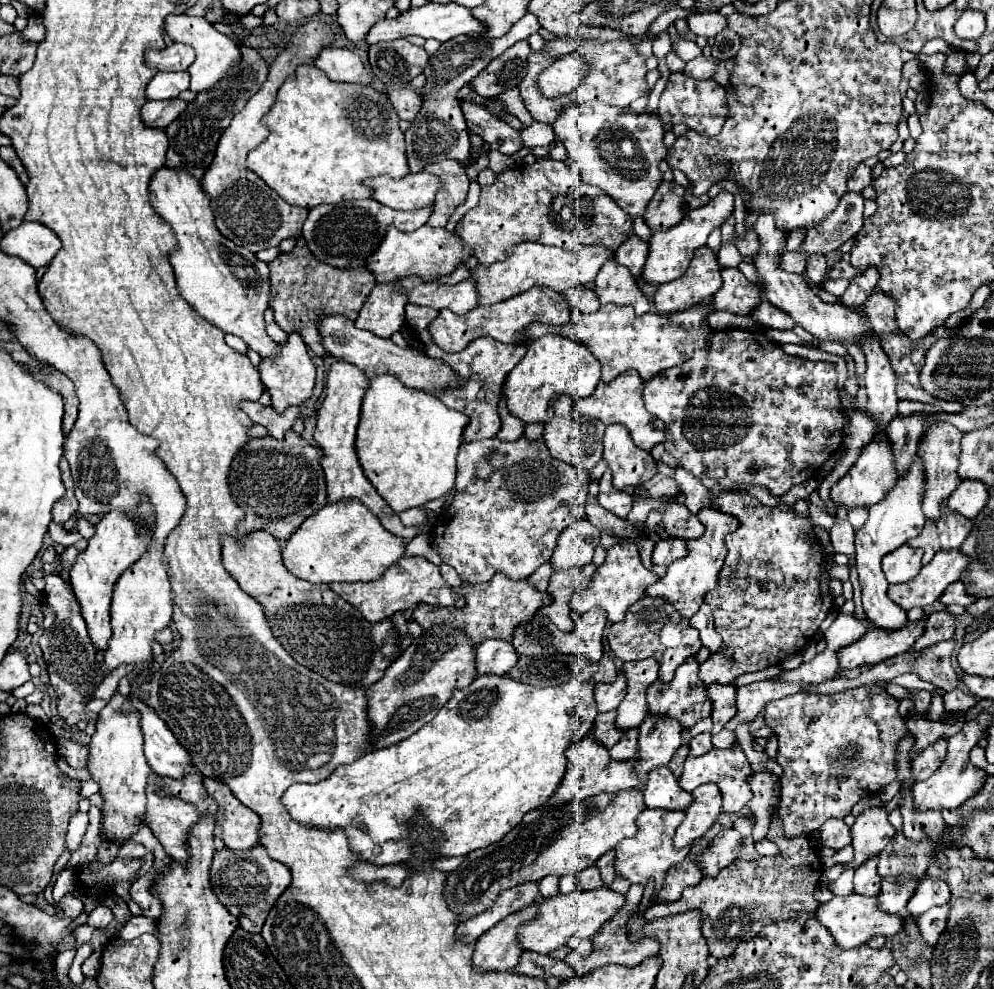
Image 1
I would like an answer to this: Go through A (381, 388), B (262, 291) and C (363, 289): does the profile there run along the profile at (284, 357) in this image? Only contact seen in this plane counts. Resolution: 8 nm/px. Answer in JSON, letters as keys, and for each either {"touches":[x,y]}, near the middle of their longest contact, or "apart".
{"A":"apart","B":{"touches":[272,356]},"C":{"touches":[301,338]}}

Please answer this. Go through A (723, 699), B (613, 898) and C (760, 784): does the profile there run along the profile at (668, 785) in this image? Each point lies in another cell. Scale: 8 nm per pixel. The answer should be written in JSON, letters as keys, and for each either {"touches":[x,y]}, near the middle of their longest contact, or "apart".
{"A":"apart","B":"apart","C":"apart"}

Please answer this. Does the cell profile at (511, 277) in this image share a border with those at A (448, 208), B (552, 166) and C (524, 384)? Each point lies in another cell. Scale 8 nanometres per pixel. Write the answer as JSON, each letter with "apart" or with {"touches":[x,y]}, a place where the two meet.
{"A":"apart","B":{"touches":[548,245]},"C":"apart"}

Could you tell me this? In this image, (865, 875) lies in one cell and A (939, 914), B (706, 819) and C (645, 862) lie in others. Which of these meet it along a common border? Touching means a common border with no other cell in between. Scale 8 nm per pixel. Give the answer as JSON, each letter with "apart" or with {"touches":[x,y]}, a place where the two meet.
{"A":"apart","B":"apart","C":"apart"}

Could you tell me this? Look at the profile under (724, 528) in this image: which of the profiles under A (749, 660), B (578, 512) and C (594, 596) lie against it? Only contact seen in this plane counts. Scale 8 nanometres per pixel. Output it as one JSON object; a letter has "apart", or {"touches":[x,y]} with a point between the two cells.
{"A":{"touches":[724,545]},"B":"apart","C":{"touches":[650,585]}}

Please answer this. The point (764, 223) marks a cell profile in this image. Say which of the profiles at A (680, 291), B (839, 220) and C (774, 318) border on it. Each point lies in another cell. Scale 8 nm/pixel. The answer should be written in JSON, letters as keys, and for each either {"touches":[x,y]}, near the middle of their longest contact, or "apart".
{"A":"apart","B":{"touches":[785,269]},"C":{"touches":[780,310]}}

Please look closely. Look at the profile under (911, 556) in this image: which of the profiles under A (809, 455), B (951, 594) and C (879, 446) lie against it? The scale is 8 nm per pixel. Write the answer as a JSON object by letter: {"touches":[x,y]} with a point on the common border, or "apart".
{"A":"apart","B":"apart","C":"apart"}

